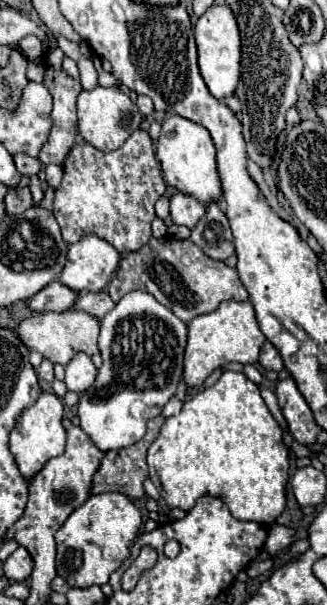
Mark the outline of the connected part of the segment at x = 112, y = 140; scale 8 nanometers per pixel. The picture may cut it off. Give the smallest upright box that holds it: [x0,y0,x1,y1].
[78,87,142,151]

